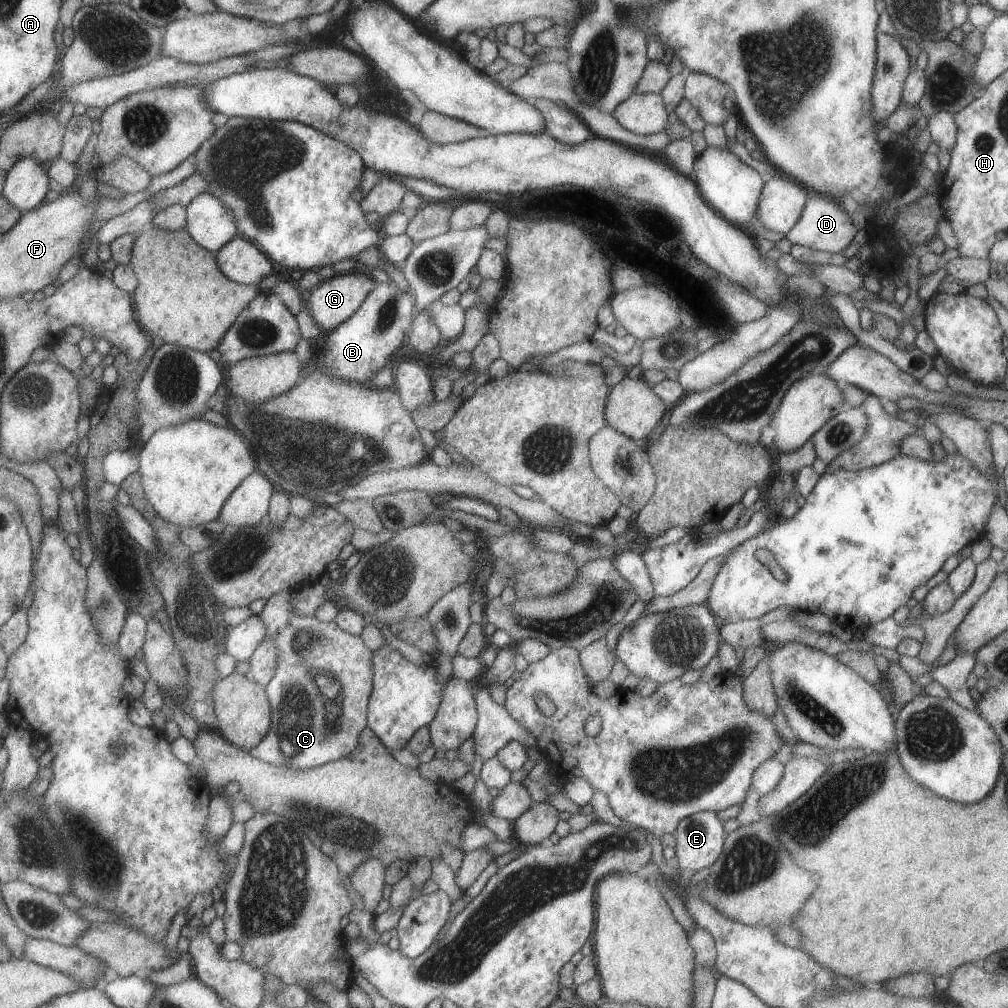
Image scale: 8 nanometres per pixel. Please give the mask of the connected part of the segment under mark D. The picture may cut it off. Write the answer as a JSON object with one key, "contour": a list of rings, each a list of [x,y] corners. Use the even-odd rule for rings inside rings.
{"contour":[[[809,193],[799,218],[784,236],[791,244],[799,244],[809,248],[809,250],[815,250],[815,252],[823,250],[830,253],[841,253],[851,243],[857,232],[851,224],[849,213],[850,207],[845,206],[842,208],[839,203],[832,199]]]}

